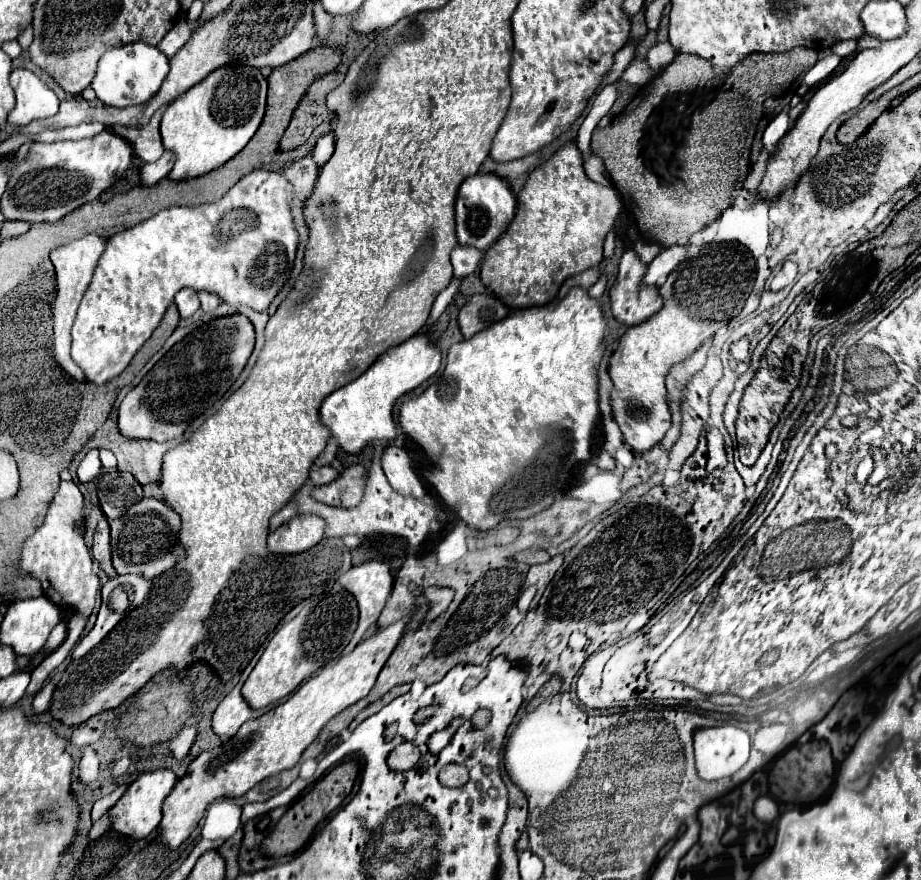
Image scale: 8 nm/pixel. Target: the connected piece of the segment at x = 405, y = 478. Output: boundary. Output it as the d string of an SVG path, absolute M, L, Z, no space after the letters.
M397 446L385 448L381 464L383 464L383 472L395 492L417 498L417 500L425 498L425 494L427 494L425 486L419 480L417 472L413 468L413 460L407 450L397 448Z

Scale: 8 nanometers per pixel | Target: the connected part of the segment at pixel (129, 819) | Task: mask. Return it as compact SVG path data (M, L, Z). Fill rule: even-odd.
M155 770L141 774L123 794L123 798L109 810L113 830L131 836L131 838L145 838L149 836L161 822L161 804L169 796L169 792L175 788L177 776L173 770Z

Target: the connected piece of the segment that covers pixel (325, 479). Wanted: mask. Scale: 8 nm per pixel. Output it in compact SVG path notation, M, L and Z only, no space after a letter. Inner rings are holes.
M323 466L323 468L313 468L309 472L309 480L317 486L323 486L323 484L329 484L337 478L337 472L331 468L331 466Z

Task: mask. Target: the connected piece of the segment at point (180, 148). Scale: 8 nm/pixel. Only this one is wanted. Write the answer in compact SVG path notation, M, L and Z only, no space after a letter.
M225 66L211 72L203 82L195 84L195 88L185 92L181 100L169 104L161 120L163 146L177 156L175 166L169 172L169 180L181 182L199 178L239 154L249 144L263 120L265 102L267 80L257 68Z

